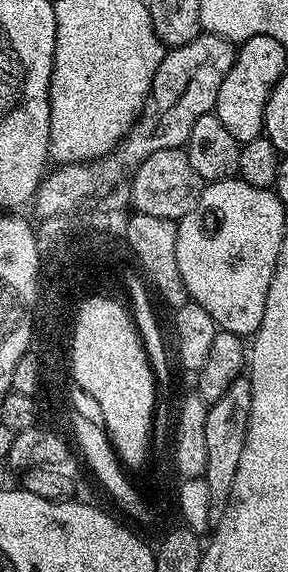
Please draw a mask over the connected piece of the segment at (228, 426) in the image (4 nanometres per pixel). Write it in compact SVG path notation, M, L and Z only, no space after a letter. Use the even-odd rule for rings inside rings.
M248 377L236 378L231 388L227 388L227 392L219 396L219 400L208 403L208 407L207 424L205 424L207 464L203 477L211 492L211 523L216 524L221 521L225 505L229 503L231 488L235 484L235 471L239 469L243 444L247 440L251 408L251 384Z

